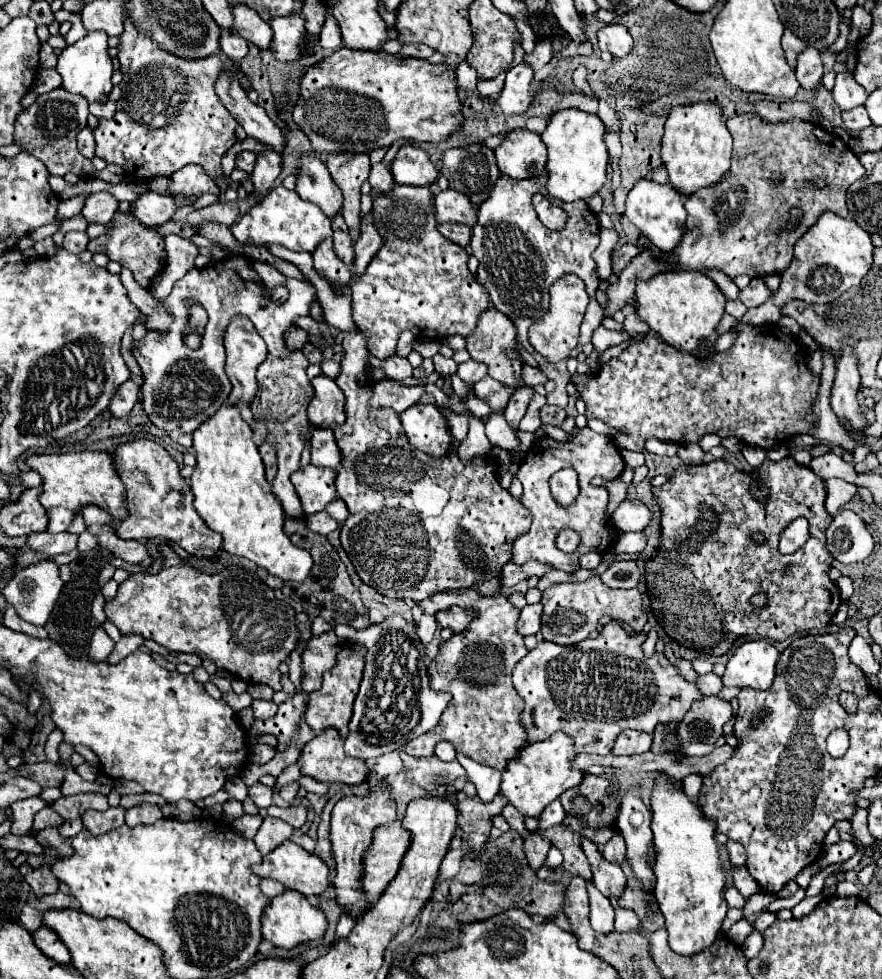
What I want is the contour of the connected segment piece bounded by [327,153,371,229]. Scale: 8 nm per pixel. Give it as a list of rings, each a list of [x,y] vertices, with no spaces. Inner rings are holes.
[[[333,153],[327,157],[327,169],[343,191],[345,203],[341,215],[349,227],[361,227],[361,185],[371,171],[369,155],[365,153]]]

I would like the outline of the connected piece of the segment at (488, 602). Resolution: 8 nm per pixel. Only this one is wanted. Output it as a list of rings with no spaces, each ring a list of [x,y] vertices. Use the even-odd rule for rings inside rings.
[[[471,589],[439,593],[437,597],[431,597],[423,603],[417,603],[417,605],[425,613],[437,613],[439,609],[461,605],[463,609],[477,611],[477,621],[471,621],[467,631],[459,633],[459,639],[449,639],[447,643],[443,643],[439,647],[437,657],[431,661],[431,665],[429,665],[431,689],[451,693],[451,703],[443,711],[439,723],[427,735],[421,735],[419,739],[413,739],[411,743],[407,743],[405,753],[411,757],[429,757],[429,755],[433,755],[435,743],[441,739],[447,739],[455,745],[457,753],[463,753],[481,765],[489,765],[489,767],[503,771],[507,767],[507,763],[517,755],[517,751],[527,745],[525,731],[519,723],[519,713],[523,711],[523,699],[519,697],[519,693],[515,691],[515,687],[511,683],[513,667],[517,665],[517,661],[521,661],[529,653],[529,649],[525,647],[525,641],[523,641],[525,637],[519,635],[519,631],[517,631],[517,621],[519,621],[521,611],[515,605],[511,605],[505,595],[481,597],[477,591],[471,591]]]

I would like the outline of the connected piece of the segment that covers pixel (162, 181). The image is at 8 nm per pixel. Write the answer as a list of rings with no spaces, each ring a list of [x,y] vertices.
[[[155,177],[149,179],[150,189],[160,195],[169,195],[168,187],[170,184],[169,177]]]

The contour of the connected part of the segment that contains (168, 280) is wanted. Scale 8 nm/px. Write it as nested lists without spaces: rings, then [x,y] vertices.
[[[167,235],[165,237],[165,251],[167,251],[167,263],[165,263],[165,275],[157,287],[153,287],[153,295],[157,299],[165,299],[175,281],[181,279],[189,269],[193,269],[193,261],[197,257],[197,245],[193,245],[189,239],[183,239],[179,235]]]

